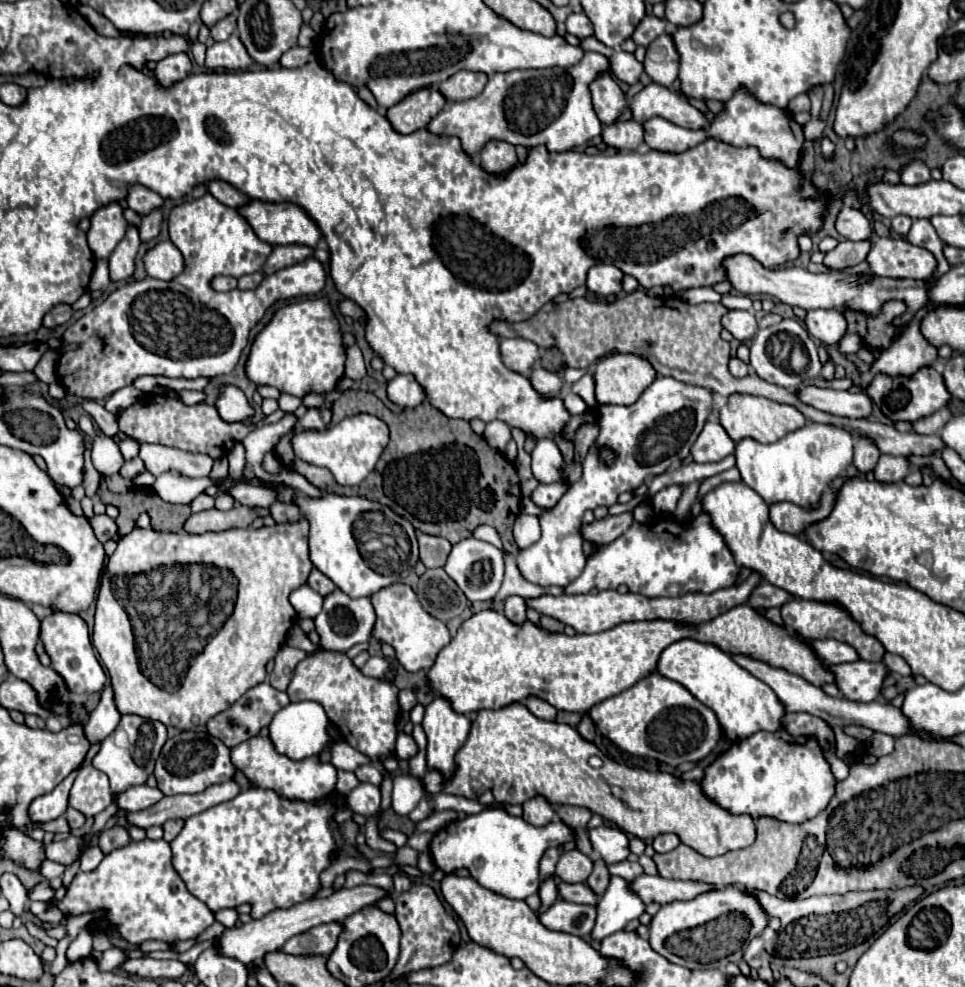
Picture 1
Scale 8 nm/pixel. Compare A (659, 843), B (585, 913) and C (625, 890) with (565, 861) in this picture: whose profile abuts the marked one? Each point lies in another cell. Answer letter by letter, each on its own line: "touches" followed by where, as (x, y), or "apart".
A: apart
B: apart
C: apart

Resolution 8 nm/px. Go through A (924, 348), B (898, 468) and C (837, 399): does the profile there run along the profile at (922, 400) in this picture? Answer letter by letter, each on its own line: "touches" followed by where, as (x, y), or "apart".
A: touches (902, 375)
B: apart
C: touches (868, 396)

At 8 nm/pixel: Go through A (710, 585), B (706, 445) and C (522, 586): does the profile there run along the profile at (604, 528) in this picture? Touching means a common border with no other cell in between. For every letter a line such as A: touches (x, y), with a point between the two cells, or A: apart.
A: touches (618, 535)
B: apart
C: apart

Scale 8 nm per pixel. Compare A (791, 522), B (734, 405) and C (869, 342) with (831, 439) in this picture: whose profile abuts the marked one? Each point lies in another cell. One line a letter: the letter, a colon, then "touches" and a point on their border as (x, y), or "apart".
A: touches (806, 505)
B: touches (774, 441)
C: apart

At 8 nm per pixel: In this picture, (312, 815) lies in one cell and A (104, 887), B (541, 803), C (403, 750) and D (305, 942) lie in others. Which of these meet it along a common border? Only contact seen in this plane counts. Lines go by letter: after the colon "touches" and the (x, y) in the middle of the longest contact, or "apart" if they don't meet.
A: touches (185, 884)
B: apart
C: apart
D: apart

